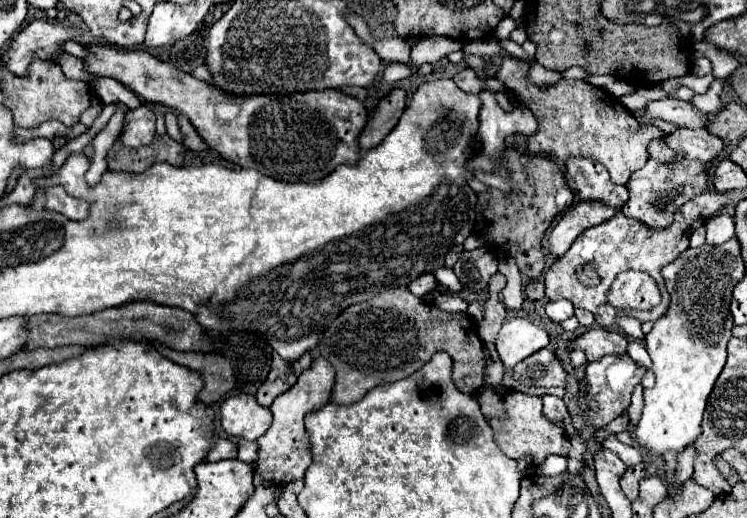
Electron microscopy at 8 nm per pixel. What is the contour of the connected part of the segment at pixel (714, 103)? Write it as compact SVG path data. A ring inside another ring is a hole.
M727 77L727 79L715 79L715 81L711 83L711 87L707 89L707 92L703 93L703 95L696 94L693 99L691 99L691 103L693 103L697 109L701 109L701 113L705 113L705 115L717 113L723 106L720 100L720 94L725 85L731 85L731 77Z

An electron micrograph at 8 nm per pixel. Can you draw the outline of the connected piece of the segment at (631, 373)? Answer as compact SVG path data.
M609 355L609 357L603 357L599 361L593 361L593 363L587 363L585 367L585 377L587 377L587 383L589 383L589 391L595 393L597 397L597 403L599 403L599 411L591 411L587 409L587 405L581 401L581 411L589 415L593 427L603 427L607 425L609 421L613 421L615 417L619 417L631 403L631 393L635 389L637 383L641 383L639 379L639 373L643 377L645 373L645 367L639 369L639 365L631 359L631 357L617 357L617 355Z

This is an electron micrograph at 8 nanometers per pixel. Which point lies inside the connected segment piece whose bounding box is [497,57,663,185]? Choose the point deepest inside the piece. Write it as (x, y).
(575, 119)

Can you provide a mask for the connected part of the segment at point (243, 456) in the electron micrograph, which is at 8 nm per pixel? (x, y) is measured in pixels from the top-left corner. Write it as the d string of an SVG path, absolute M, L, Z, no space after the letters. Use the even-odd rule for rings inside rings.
M231 437L231 441L237 445L239 449L239 455L237 459L239 461L245 461L245 463L255 463L255 459L259 457L259 445L255 441L247 441L247 439L241 439L241 437Z

